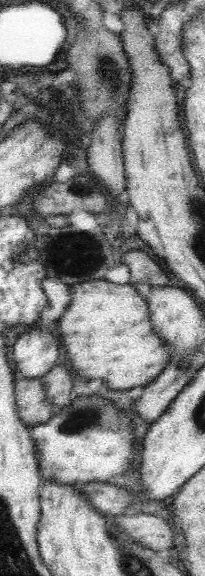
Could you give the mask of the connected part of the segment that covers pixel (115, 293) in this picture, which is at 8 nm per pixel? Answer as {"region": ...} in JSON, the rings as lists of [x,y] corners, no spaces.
{"region":[[[142,251],[124,253],[118,263],[128,269],[129,283],[109,283],[103,279],[68,287],[69,303],[56,321],[55,336],[65,351],[71,371],[75,371],[81,381],[99,379],[107,388],[122,391],[153,381],[171,355],[166,343],[152,330],[147,304],[133,285],[146,283],[163,287],[171,280],[164,266]]]}

